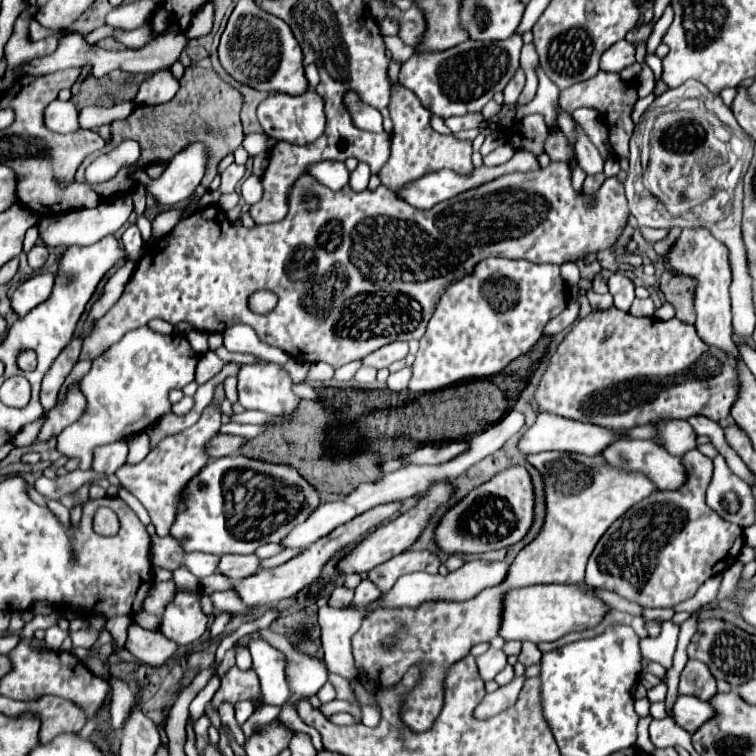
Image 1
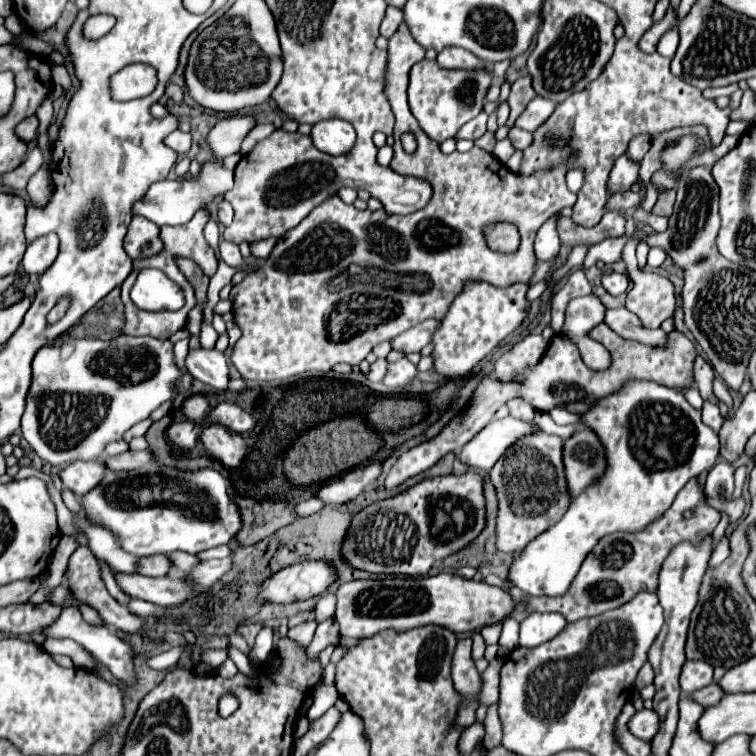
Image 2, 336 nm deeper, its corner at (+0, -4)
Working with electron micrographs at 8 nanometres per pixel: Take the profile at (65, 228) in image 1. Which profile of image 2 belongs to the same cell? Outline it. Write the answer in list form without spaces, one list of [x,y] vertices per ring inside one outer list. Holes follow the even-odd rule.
[[[210,158],[208,162],[202,164],[198,176],[186,176],[186,178],[174,178],[174,180],[166,178],[162,182],[154,182],[144,194],[144,198],[134,204],[132,214],[140,214],[158,226],[186,224],[198,210],[208,208],[214,200],[222,198],[228,190],[232,190],[232,178],[234,178],[234,172],[226,170],[222,160]]]

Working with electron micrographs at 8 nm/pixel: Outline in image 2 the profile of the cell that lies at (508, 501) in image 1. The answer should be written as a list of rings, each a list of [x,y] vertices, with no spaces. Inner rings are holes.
[[[474,472],[426,478],[408,490],[372,502],[354,514],[342,558],[354,568],[370,574],[426,576],[436,560],[470,544],[484,528],[482,476]],[[410,520],[416,526],[416,544],[410,550]]]

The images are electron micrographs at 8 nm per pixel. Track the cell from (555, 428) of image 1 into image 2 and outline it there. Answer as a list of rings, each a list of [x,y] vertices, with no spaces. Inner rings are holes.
[[[506,416],[504,420],[492,420],[456,454],[456,458],[470,468],[488,472],[506,452],[506,448],[518,440],[518,436],[526,436],[534,430],[534,424],[516,420],[512,416]]]

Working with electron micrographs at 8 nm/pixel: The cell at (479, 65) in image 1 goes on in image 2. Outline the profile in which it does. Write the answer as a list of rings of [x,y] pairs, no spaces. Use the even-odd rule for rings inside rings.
[[[420,60],[410,70],[410,86],[408,86],[408,104],[412,114],[416,116],[420,128],[434,142],[442,144],[448,138],[454,138],[456,132],[474,116],[482,112],[484,98],[488,86],[492,82],[490,70],[442,70],[436,60]]]

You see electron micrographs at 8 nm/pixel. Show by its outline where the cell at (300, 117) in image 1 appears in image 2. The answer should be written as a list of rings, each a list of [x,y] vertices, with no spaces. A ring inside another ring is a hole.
[[[324,120],[314,124],[312,140],[318,150],[338,156],[338,154],[346,154],[350,146],[354,146],[356,130],[352,128],[350,122],[344,120]]]

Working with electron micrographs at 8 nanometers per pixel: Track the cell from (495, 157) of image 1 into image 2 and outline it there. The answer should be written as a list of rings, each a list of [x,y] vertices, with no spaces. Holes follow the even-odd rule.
[[[522,76],[518,78],[514,84],[512,84],[512,92],[510,92],[510,98],[508,98],[508,104],[510,104],[510,118],[508,118],[508,126],[514,126],[516,118],[524,112],[524,108],[528,106],[528,102],[536,96],[534,88],[532,88],[532,80],[530,76]]]

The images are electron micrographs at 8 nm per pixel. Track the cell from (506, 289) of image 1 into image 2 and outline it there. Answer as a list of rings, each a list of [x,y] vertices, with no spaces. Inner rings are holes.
[[[468,282],[464,292],[452,302],[448,314],[442,318],[436,330],[434,342],[434,368],[444,378],[464,376],[490,354],[506,336],[510,336],[528,314],[526,300],[528,284],[512,284],[506,288],[496,288],[486,282]]]

